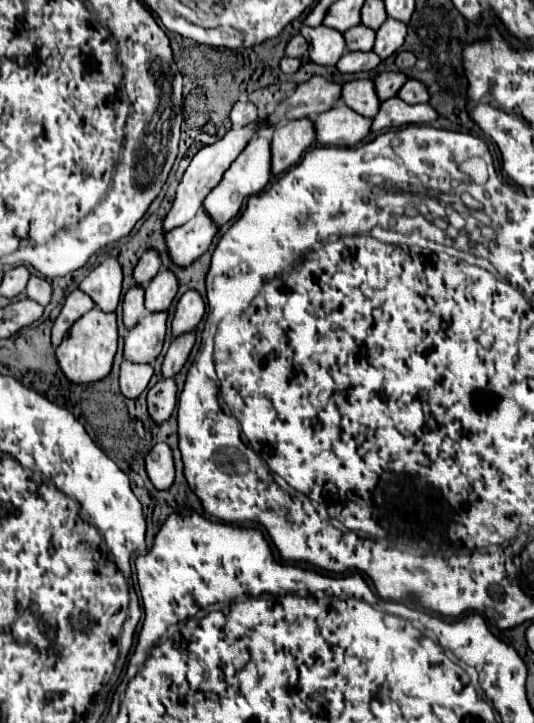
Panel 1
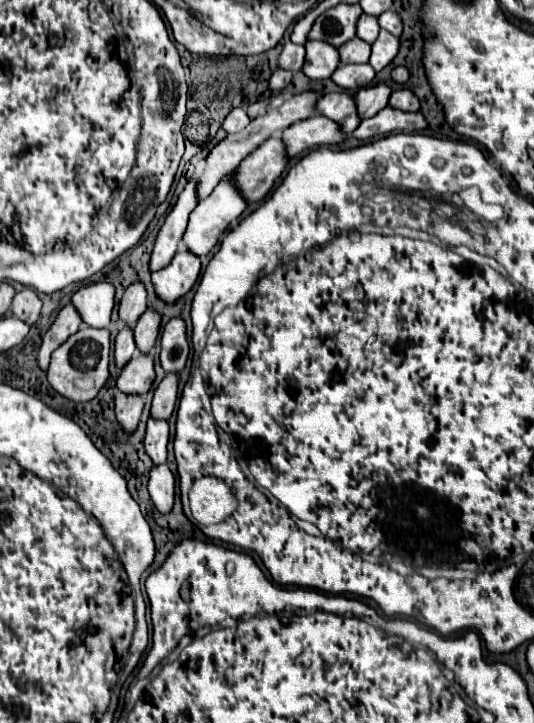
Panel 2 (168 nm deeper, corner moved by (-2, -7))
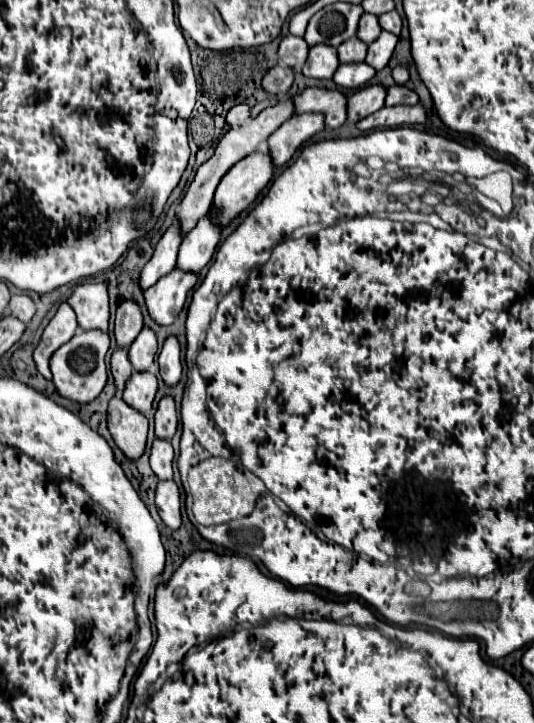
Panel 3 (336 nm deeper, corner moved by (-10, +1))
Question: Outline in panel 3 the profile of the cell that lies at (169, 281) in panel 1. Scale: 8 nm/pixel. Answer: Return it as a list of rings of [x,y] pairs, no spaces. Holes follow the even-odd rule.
[[[144,328],[138,338],[134,340],[134,344],[128,350],[128,360],[132,364],[132,368],[136,372],[148,372],[152,370],[152,364],[156,360],[158,354],[158,342],[156,342],[156,334],[148,328]]]

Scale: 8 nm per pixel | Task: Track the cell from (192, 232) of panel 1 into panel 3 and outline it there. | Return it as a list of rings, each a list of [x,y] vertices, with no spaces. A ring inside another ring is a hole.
[[[172,270],[168,276],[160,278],[152,288],[144,292],[148,316],[158,326],[170,326],[180,314],[188,292],[194,288],[196,280],[198,276],[180,270]]]

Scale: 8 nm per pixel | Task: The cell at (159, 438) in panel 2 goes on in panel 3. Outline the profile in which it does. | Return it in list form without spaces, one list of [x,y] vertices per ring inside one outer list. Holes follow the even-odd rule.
[[[154,440],[150,466],[152,472],[158,476],[158,480],[172,480],[172,458],[174,458],[174,450],[170,440]]]

